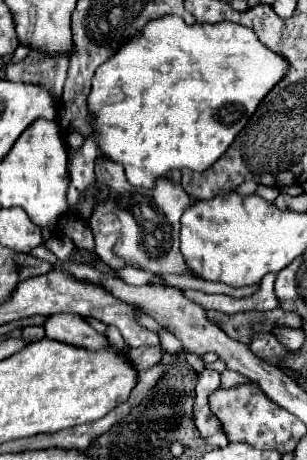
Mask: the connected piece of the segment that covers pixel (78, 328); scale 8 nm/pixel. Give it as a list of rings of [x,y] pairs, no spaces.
[[[57,313],[45,321],[45,331],[49,339],[83,347],[89,351],[99,351],[109,347],[105,335],[99,335],[81,315],[71,313]]]

